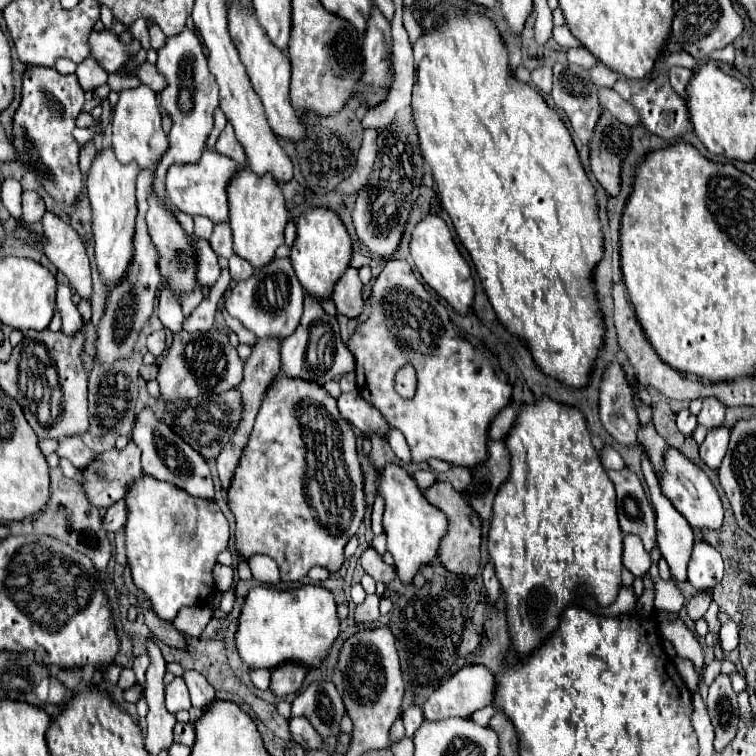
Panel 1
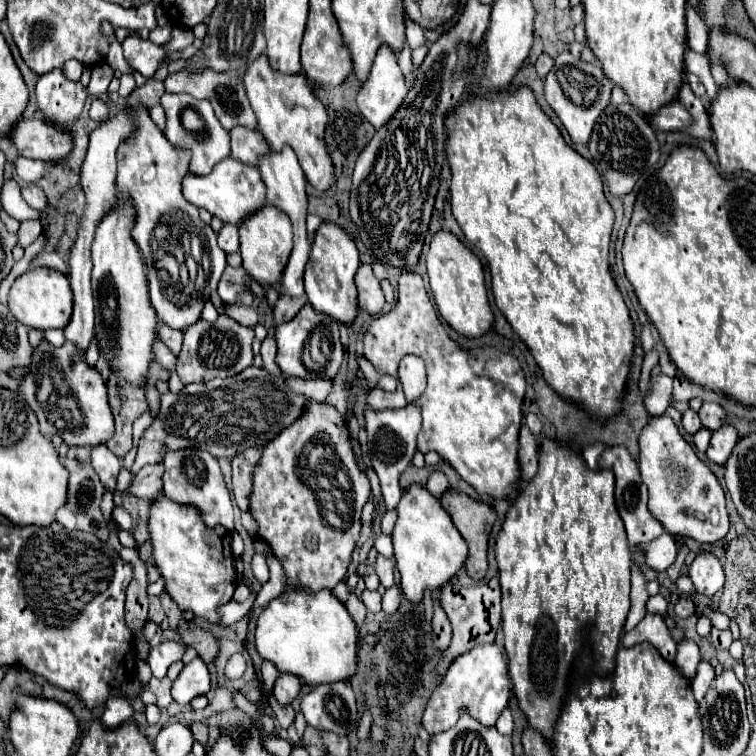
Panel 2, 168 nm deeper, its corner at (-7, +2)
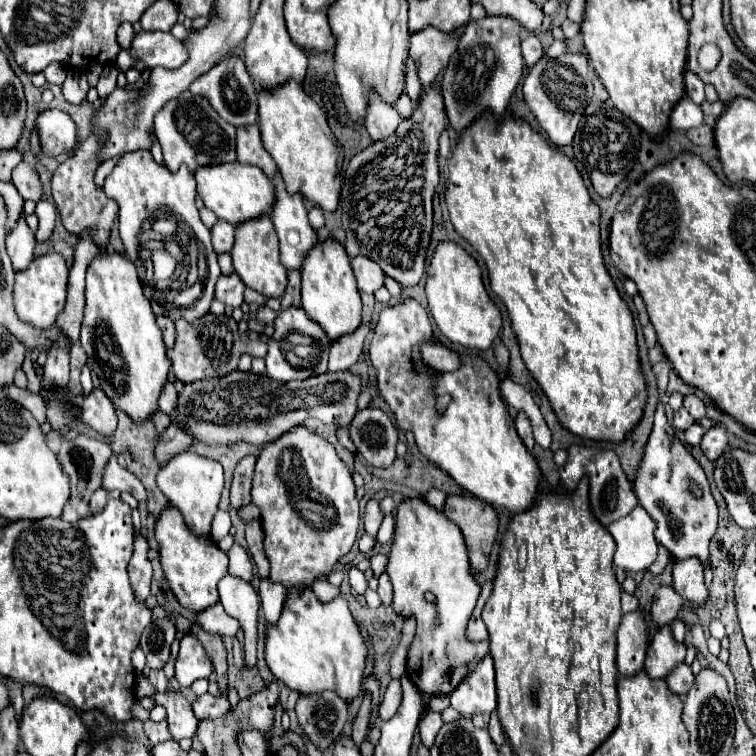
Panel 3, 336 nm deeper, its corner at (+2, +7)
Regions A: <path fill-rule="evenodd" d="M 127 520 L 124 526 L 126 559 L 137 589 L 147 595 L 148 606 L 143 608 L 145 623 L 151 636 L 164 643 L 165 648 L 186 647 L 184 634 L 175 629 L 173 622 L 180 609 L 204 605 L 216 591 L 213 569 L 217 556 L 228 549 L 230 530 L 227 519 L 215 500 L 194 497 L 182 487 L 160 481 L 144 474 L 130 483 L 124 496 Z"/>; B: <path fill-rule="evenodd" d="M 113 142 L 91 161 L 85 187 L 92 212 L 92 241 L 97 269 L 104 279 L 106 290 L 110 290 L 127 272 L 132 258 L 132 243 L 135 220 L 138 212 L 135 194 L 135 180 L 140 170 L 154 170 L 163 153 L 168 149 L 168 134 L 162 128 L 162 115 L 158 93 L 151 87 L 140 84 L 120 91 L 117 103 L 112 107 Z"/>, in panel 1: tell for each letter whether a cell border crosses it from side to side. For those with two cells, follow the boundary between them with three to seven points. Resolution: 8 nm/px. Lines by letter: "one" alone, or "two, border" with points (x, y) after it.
A: two, border (148, 605), (160, 618), (171, 622)
B: two, border (110, 143), (115, 156), (121, 162), (128, 163), (132, 161), (139, 170)

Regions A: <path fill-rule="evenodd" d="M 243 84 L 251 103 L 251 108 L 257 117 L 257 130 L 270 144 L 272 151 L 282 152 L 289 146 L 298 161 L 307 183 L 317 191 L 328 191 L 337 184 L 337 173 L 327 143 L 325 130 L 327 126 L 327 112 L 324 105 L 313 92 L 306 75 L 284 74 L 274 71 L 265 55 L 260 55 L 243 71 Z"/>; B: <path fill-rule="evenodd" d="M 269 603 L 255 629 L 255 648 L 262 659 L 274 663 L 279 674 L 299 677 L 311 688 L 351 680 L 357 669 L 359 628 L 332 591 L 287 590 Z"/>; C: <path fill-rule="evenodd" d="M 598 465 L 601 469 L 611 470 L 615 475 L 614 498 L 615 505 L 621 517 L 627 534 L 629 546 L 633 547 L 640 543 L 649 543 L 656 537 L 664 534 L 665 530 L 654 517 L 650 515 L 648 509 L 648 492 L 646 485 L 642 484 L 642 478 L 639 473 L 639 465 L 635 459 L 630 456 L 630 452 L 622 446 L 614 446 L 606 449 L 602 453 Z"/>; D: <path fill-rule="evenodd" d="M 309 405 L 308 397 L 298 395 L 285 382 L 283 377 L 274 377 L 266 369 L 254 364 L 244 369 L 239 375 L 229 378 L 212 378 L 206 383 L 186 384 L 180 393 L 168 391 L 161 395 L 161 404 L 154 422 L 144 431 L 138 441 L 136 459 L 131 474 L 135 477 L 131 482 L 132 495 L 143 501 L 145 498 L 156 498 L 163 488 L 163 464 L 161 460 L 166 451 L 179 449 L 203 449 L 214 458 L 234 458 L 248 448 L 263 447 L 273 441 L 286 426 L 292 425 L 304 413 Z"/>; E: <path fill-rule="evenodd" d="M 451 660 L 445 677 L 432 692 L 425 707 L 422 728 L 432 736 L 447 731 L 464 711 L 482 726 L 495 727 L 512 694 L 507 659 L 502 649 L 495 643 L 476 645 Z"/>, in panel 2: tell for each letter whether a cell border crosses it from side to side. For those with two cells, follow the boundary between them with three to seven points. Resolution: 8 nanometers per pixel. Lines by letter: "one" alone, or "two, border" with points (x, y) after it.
A: one
B: one
C: one
D: two, border (160, 462), (146, 464), (135, 476)
E: one

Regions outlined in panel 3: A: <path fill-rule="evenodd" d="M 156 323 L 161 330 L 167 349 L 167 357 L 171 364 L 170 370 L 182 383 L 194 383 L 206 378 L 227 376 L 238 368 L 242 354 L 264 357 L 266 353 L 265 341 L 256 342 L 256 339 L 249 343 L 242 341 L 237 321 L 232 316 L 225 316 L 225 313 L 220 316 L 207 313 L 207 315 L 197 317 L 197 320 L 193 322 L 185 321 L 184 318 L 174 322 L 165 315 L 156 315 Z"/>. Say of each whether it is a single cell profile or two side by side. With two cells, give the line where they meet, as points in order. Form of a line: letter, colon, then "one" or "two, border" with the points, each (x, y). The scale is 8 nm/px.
A: two, border (175, 322), (174, 342), (167, 349)

